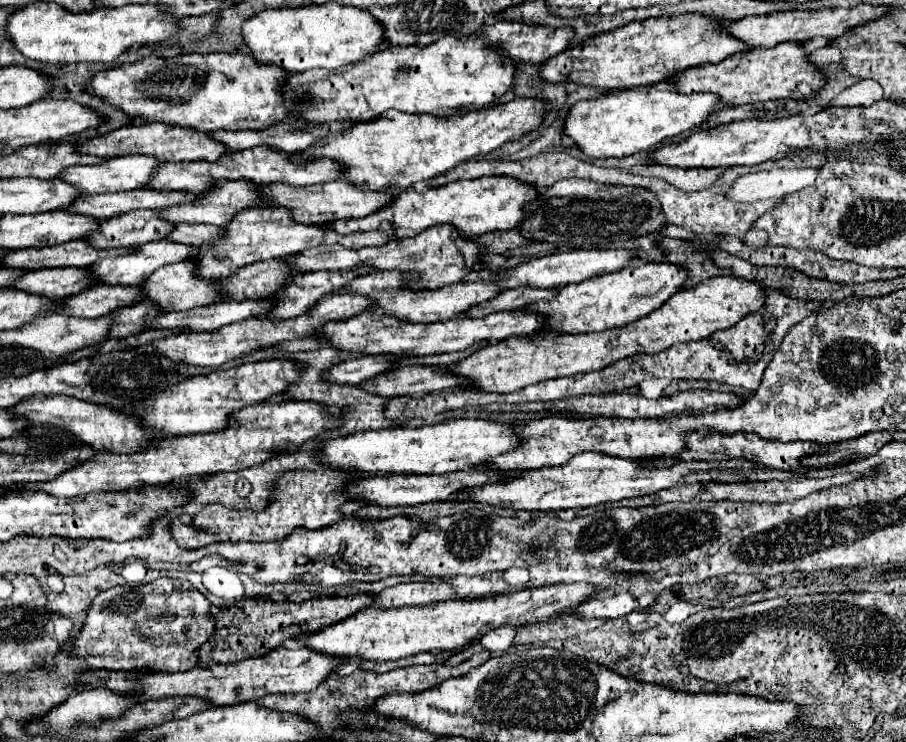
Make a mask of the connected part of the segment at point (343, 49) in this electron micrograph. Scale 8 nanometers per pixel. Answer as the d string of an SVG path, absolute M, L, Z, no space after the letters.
M324 3L296 9L270 9L242 25L246 47L260 63L276 63L288 73L302 73L314 67L338 69L388 47L384 27L366 9Z

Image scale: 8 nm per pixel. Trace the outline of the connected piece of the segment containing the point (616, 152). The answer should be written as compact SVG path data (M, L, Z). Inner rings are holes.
M656 85L624 89L618 95L608 93L594 101L578 101L566 117L564 135L590 157L628 157L654 149L662 141L702 125L718 105L720 95L716 93L684 95L678 91L660 91Z

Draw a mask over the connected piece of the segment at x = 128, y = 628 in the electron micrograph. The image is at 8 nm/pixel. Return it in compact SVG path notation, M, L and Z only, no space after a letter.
M160 577L140 587L112 587L100 593L88 611L74 653L86 657L94 669L176 673L198 665L198 649L214 631L212 603L188 581Z

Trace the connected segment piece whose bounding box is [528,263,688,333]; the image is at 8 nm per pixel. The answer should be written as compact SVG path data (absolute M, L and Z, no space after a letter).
M642 263L630 265L616 273L586 279L582 283L560 287L560 293L550 301L538 301L528 307L532 313L548 317L546 327L560 333L590 333L612 327L624 327L636 319L646 317L664 305L674 293L682 291L688 281L688 269L672 263Z

